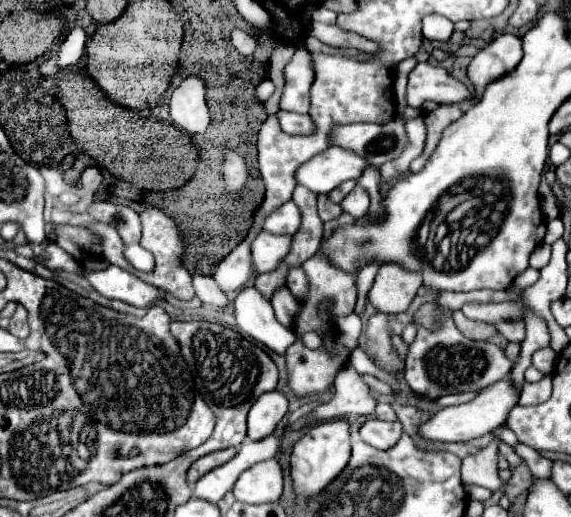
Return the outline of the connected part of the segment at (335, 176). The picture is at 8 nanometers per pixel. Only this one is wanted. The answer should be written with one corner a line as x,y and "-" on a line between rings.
328,147
300,165
296,171
296,183
316,195
330,193
336,185
348,179
358,179
366,165
368,163
358,155
352,155
352,151

